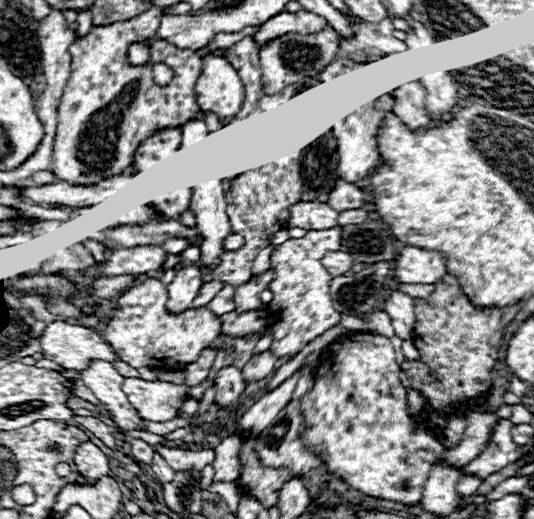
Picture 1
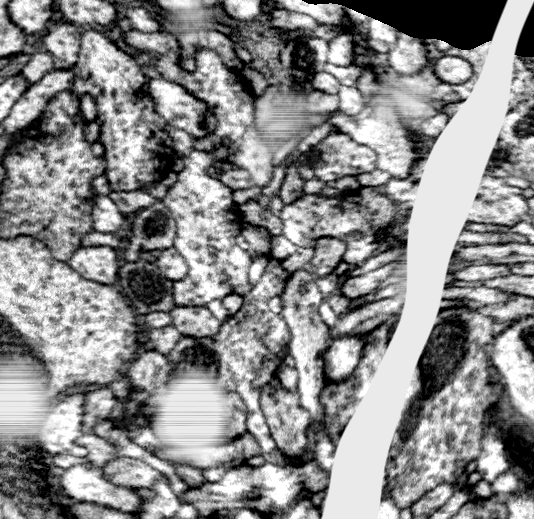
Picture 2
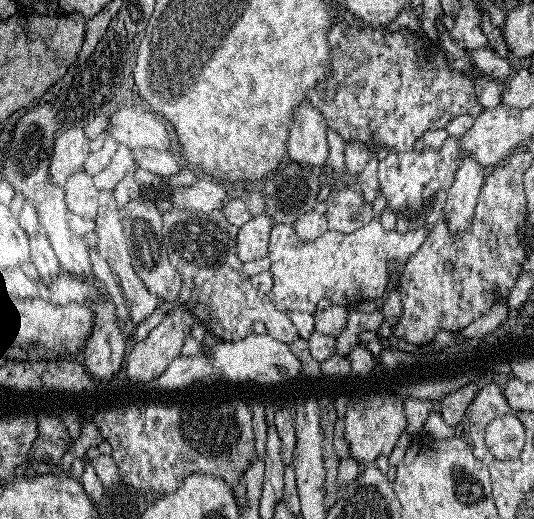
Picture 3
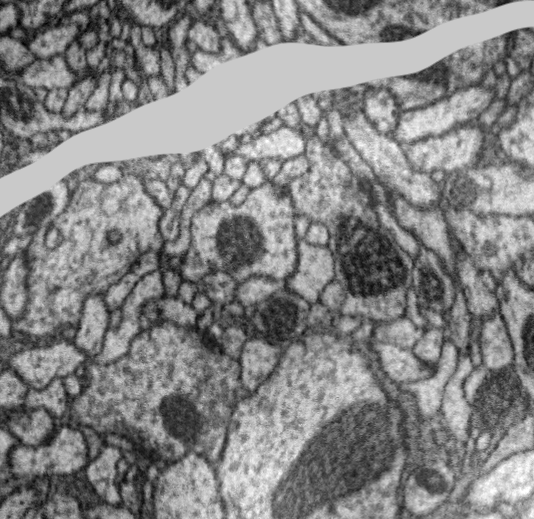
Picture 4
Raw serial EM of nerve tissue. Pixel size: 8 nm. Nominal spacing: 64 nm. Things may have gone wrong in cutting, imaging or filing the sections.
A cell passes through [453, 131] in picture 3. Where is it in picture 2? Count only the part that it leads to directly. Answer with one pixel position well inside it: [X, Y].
[88, 108]

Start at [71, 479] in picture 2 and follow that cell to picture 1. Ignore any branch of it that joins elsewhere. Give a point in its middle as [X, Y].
[398, 0]

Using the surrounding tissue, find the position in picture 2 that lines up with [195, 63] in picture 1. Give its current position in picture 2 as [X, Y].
[306, 442]

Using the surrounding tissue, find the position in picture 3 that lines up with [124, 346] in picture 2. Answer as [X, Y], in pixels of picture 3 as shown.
[217, 174]

